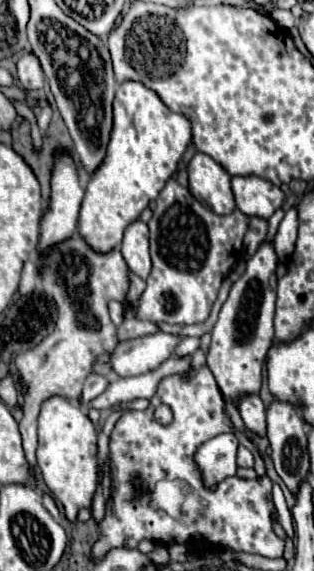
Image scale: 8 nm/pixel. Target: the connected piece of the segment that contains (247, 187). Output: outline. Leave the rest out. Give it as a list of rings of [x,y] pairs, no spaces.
[[[255,175],[249,177],[233,177],[231,187],[235,193],[237,209],[247,217],[259,217],[269,219],[277,209],[285,205],[287,195],[281,191],[281,187],[259,179]]]

